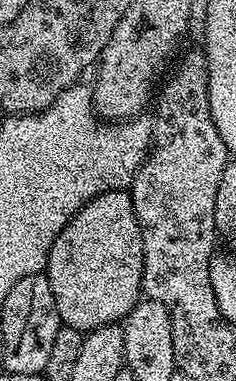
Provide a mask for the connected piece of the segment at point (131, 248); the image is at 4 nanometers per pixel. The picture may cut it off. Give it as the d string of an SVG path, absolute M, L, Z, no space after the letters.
M125 190L104 192L88 200L55 238L49 251L47 275L51 282L51 294L55 298L55 306L64 327L76 328L84 334L105 324L124 321L143 296L143 242L141 227L133 209L132 195Z

